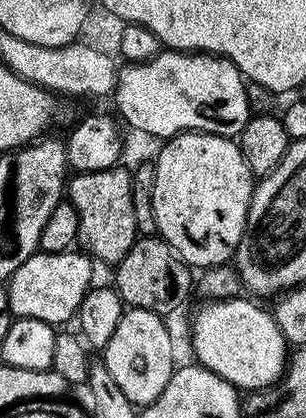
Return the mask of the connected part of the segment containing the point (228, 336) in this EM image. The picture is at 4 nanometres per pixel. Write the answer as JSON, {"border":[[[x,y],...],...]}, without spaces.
{"border":[[[240,295],[227,300],[208,300],[191,325],[194,360],[221,375],[240,391],[269,389],[283,376],[289,360],[289,342],[277,327],[270,308],[262,309],[254,300]]]}

